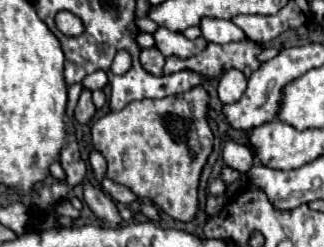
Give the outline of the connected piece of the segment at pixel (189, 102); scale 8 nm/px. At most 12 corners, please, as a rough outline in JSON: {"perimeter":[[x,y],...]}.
{"perimeter":[[199,84],[91,126],[107,178],[189,222],[213,150]]}

